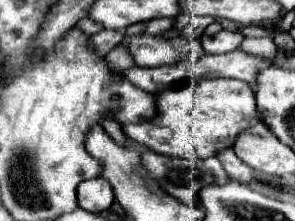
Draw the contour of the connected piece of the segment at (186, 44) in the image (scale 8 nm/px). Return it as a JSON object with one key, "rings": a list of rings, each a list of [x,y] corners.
{"rings":[[[124,36],[124,44],[134,56],[136,66],[166,66],[186,58],[198,60],[204,56],[200,40],[162,38],[162,36]]]}

